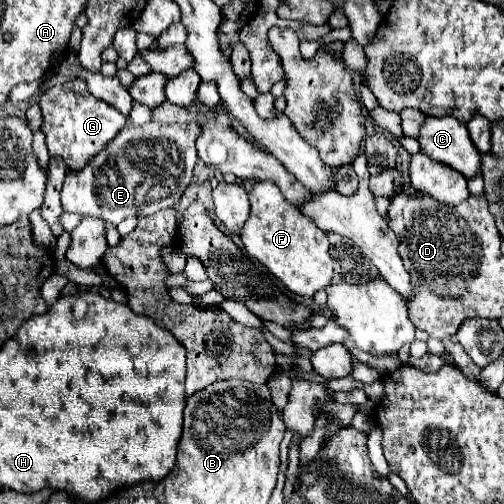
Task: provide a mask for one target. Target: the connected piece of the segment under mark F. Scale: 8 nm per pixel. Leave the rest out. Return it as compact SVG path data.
M255 184L249 192L251 214L241 230L241 240L249 256L257 258L273 276L277 276L285 288L297 296L313 298L315 292L327 288L333 276L333 260L329 254L329 240L323 230L307 216L301 216L299 208L289 204L275 184Z

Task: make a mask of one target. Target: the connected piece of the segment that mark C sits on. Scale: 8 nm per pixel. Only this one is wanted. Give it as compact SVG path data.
M427 116L417 140L421 144L421 152L425 152L431 160L449 164L467 178L479 174L481 154L473 148L467 126L453 120L453 116Z

